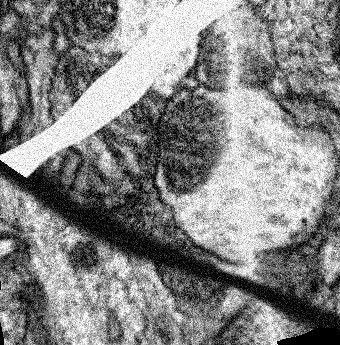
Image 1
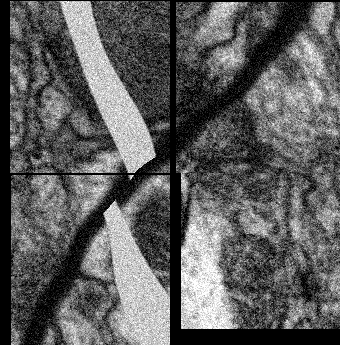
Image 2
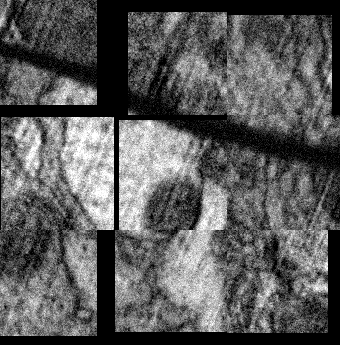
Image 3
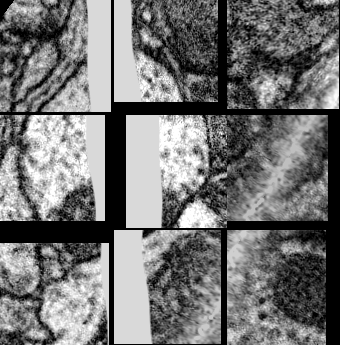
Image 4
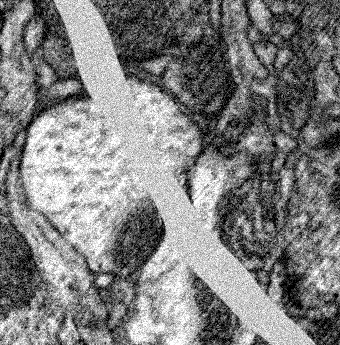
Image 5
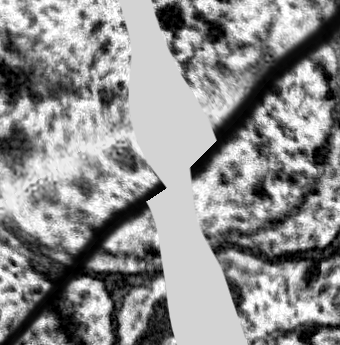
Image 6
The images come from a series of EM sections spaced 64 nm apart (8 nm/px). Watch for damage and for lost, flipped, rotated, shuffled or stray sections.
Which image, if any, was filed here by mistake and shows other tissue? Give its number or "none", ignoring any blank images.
6

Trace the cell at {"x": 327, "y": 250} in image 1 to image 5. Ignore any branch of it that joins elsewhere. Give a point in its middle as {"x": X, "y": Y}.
{"x": 36, "y": 32}

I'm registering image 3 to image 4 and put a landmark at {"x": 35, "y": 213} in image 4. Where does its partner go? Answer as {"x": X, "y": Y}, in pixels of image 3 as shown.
{"x": 130, "y": 234}

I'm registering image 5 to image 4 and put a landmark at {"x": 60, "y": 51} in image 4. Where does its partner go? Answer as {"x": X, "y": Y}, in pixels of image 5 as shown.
{"x": 0, "y": 127}

